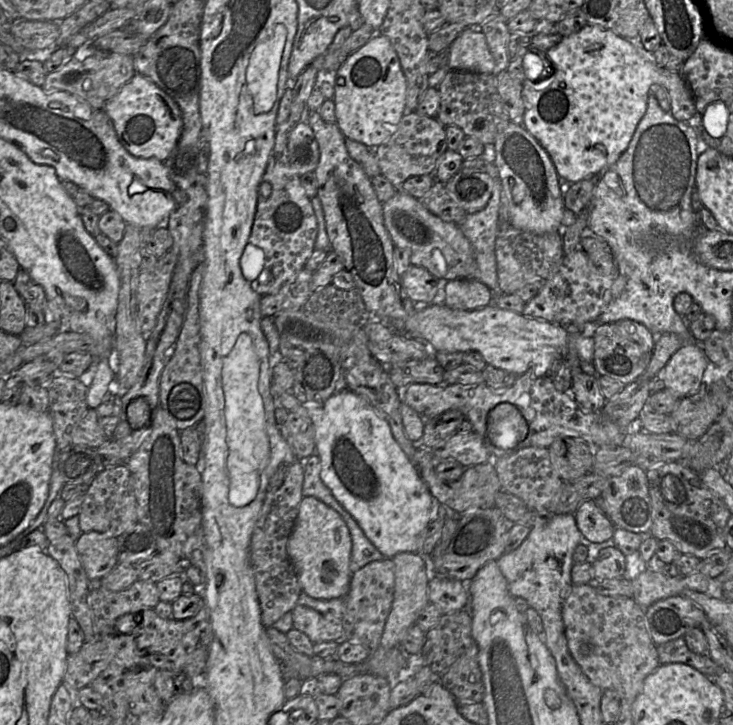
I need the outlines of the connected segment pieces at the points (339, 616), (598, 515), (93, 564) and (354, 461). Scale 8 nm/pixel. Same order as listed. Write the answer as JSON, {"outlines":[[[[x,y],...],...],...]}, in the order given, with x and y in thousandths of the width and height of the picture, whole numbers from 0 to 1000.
{"outlines":[[[[411,817],[398,841],[400,866],[413,872],[427,886],[465,884],[471,880],[468,851],[471,846],[471,826],[450,828],[430,826]]],[[[810,690],[794,692],[783,708],[795,745],[804,750],[820,750],[835,743],[839,726],[813,697]]],[[[112,734],[104,745],[104,757],[124,801],[136,800],[162,777],[160,742],[143,735]]],[[[477,537],[457,541],[442,556],[411,556],[398,541],[390,541],[378,548],[375,552],[375,561],[389,561],[393,567],[405,561],[415,561],[428,588],[430,593],[430,614],[431,626],[437,632],[438,637],[438,661],[441,666],[447,672],[458,690],[476,706],[476,709],[486,717],[498,739],[505,748],[527,768],[535,771],[540,764],[546,761],[562,761],[573,763],[576,753],[576,735],[584,726],[584,723],[592,714],[593,706],[593,690],[588,683],[585,673],[580,663],[576,661],[570,646],[561,636],[561,633],[553,626],[543,610],[539,607],[531,583],[524,578],[516,567],[494,546],[486,543]]]]}

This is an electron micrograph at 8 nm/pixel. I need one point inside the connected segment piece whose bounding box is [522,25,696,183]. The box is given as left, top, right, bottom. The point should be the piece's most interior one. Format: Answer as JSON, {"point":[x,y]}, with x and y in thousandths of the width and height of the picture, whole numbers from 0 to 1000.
{"point":[797,157]}

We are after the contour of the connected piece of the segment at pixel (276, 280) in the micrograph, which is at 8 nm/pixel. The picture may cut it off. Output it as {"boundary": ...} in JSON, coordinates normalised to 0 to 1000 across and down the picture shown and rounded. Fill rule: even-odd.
{"boundary":[[[422,90],[407,105],[400,123],[401,135],[394,164],[385,172],[378,172],[375,200],[357,244],[357,250],[370,254],[371,265],[367,272],[352,270],[351,290],[338,331],[338,335],[352,339],[362,350],[357,375],[348,389],[340,388],[345,399],[357,408],[377,406],[389,392],[400,389],[430,345],[432,299],[424,274],[411,254],[411,243],[396,226],[393,188],[409,167],[417,164],[422,154],[417,141],[428,121],[432,103],[434,97]]]}

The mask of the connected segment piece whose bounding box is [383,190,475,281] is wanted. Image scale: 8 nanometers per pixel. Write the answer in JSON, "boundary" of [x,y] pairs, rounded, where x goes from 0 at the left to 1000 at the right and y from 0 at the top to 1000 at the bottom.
{"boundary":[[[543,262],[533,274],[523,280],[523,299],[539,341],[559,346],[562,366],[580,370],[595,385],[643,385],[648,374],[647,348],[623,309],[592,297],[573,276],[550,262]]]}

